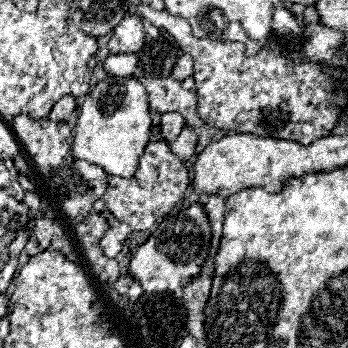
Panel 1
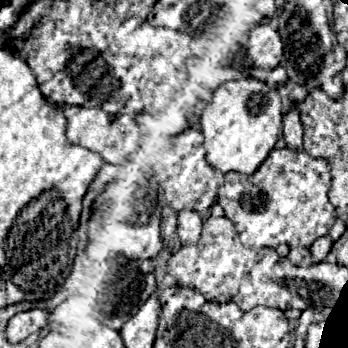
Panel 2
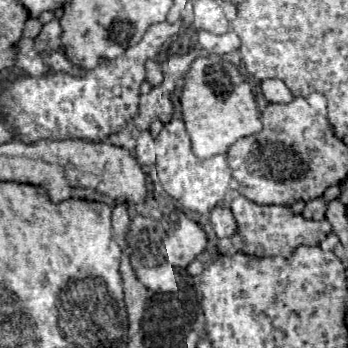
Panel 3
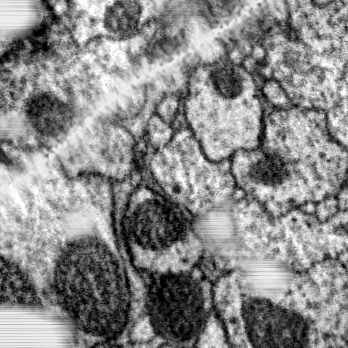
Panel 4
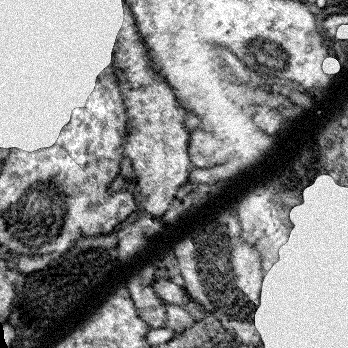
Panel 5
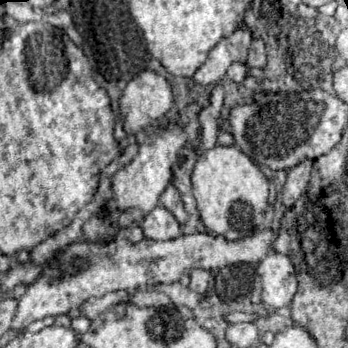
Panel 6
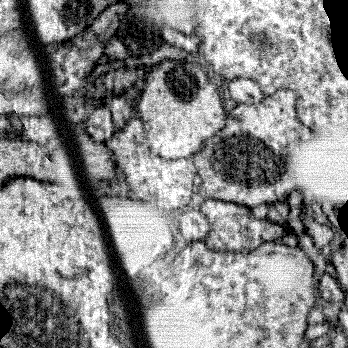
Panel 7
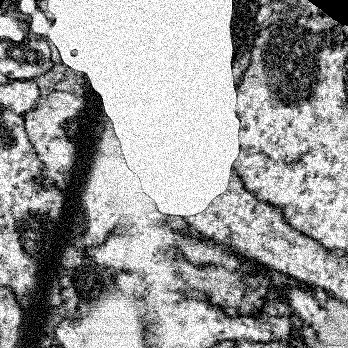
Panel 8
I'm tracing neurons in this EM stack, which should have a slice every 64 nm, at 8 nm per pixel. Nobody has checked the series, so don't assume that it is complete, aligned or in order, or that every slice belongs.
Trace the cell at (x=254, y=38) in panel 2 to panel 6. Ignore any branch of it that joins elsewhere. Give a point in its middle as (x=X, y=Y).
(x=279, y=282)

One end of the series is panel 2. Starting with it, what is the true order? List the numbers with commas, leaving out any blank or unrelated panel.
2, 4, 1, 3, 7, 8, 5, 6

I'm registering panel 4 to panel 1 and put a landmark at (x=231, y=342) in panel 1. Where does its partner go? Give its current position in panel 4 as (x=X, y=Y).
(x=107, y=328)

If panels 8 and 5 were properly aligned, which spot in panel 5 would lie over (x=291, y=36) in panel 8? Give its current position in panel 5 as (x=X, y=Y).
(x=24, y=231)

